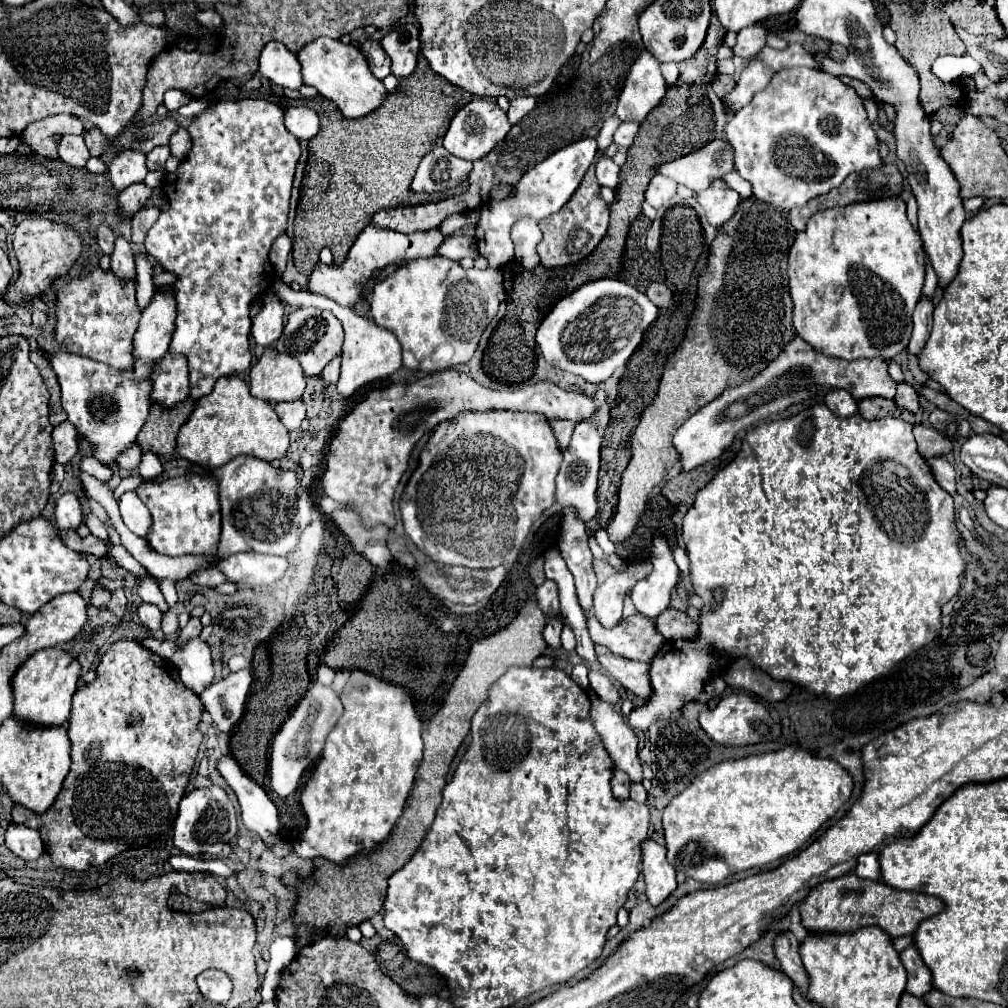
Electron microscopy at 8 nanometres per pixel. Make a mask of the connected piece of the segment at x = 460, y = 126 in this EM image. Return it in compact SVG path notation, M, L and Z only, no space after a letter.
M473 99L471 103L467 103L461 111L457 111L457 115L453 117L445 139L443 139L443 147L459 157L459 159L467 159L467 161L477 161L481 157L485 157L497 143L501 143L505 139L505 135L509 133L509 121L507 115L499 109L499 105L491 99Z

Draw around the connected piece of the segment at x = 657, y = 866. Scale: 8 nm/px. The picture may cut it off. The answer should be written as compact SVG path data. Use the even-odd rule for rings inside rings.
M655 841L643 843L643 875L647 885L645 893L653 907L661 905L677 889L675 869L667 863L665 851L667 849Z

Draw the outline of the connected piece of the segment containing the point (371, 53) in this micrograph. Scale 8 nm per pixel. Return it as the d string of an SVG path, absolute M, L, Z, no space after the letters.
M365 41L361 45L361 51L365 53L365 57L369 59L369 67L373 71L373 75L377 79L385 79L389 73L391 73L391 59L389 55L383 51L383 47L379 45L379 41Z

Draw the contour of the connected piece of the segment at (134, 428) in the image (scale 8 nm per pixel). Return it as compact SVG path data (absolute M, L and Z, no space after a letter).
M157 289L151 299L151 305L141 313L139 329L133 337L131 369L119 371L105 363L97 363L63 349L45 353L53 371L57 373L61 385L61 403L69 423L73 423L77 431L97 447L95 457L101 463L105 465L113 463L115 457L135 441L139 429L143 427L153 393L151 373L155 365L167 355L171 333L173 333L173 299L165 297L165 291Z

